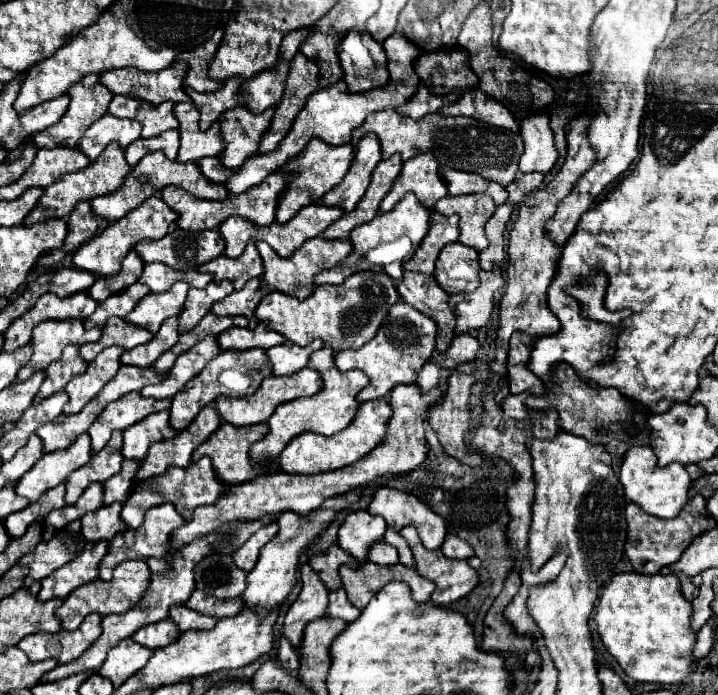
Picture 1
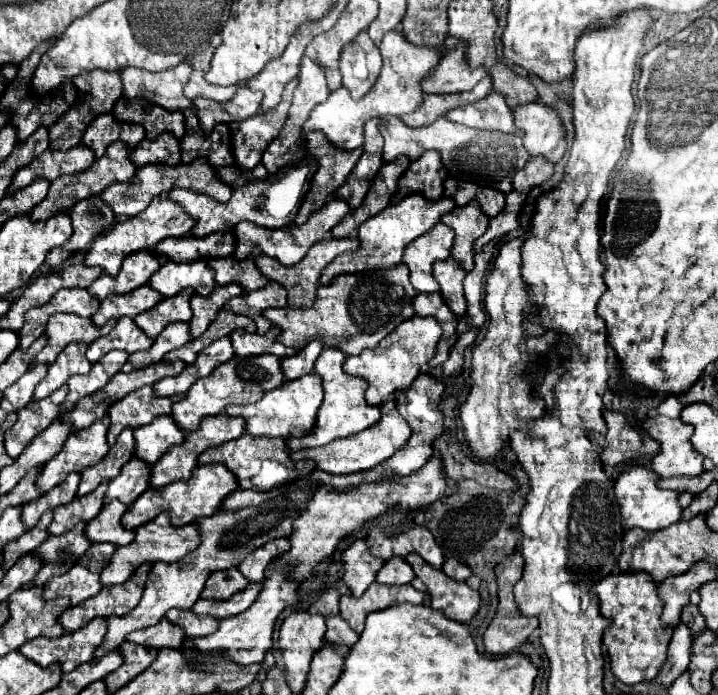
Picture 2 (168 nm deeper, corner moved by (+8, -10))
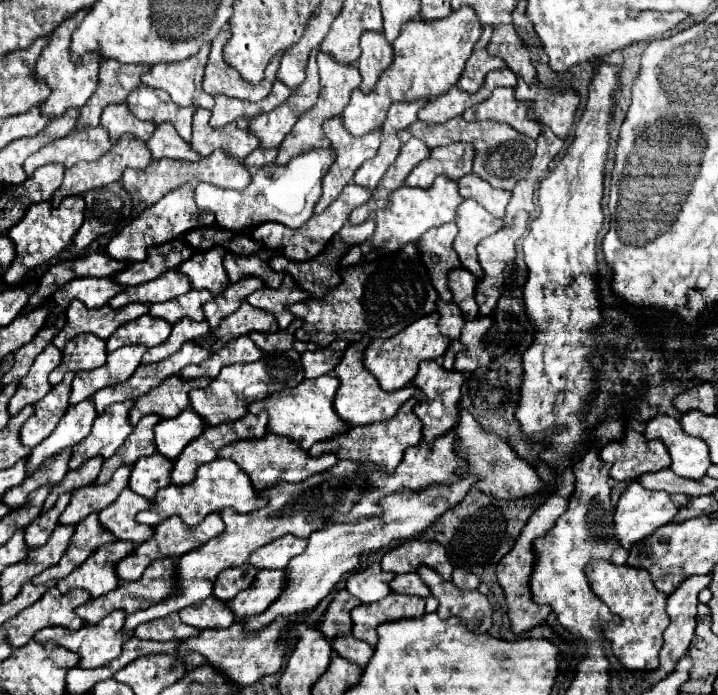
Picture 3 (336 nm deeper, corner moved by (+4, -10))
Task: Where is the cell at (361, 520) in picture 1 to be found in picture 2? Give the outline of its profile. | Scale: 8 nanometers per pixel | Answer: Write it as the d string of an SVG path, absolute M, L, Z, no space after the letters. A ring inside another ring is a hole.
M356 540L344 554L344 576L342 582L350 588L350 592L358 598L366 592L366 588L376 580L378 570L384 566L384 562L370 554L364 540Z

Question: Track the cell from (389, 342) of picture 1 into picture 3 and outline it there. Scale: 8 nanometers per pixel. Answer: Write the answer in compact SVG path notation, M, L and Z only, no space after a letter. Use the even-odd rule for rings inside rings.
M432 312L410 324L410 328L404 328L398 336L392 336L390 340L372 340L368 344L368 348L364 350L364 366L374 374L384 392L394 392L408 386L416 376L420 362L436 360L446 352L450 340L440 334L438 318L440 316Z

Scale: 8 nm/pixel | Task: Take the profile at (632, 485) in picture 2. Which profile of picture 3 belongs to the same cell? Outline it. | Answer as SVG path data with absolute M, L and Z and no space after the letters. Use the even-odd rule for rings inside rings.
M630 482L628 488L622 492L618 504L616 504L616 514L614 514L614 524L616 524L616 536L620 546L630 548L634 542L650 536L656 528L668 524L674 520L678 514L676 504L670 500L666 492L650 492L646 490L640 482Z

